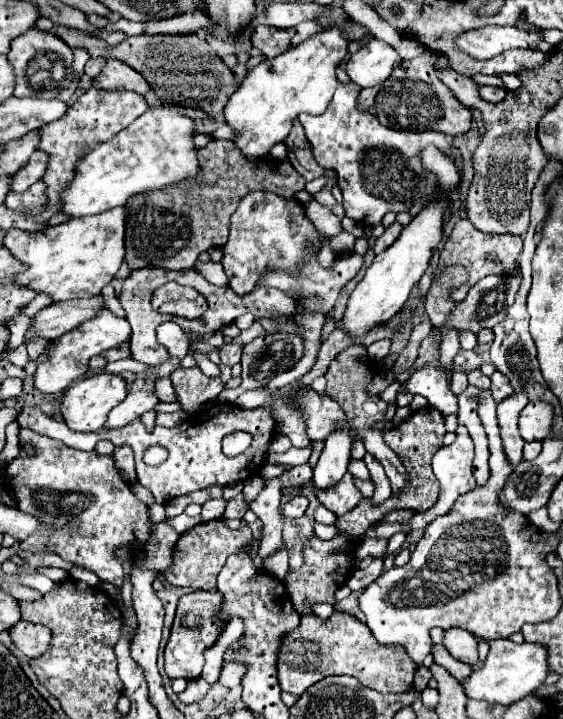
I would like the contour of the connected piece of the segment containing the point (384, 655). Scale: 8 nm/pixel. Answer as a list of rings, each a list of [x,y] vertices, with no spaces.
[[[332,613],[332,617],[328,621],[322,621],[316,615],[310,617],[302,617],[300,625],[286,633],[278,651],[278,679],[280,679],[280,687],[286,693],[292,695],[300,695],[300,687],[310,687],[314,683],[318,683],[320,679],[328,677],[328,675],[354,675],[364,687],[370,687],[378,693],[394,693],[394,695],[402,695],[402,693],[412,693],[414,691],[414,671],[416,665],[414,661],[406,655],[404,647],[398,645],[380,645],[374,635],[370,633],[366,623],[360,623],[356,617],[348,615],[348,613]]]

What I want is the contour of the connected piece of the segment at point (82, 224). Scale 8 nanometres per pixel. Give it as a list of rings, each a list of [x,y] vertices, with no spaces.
[[[116,207],[102,215],[70,219],[38,233],[12,229],[4,237],[4,247],[28,265],[26,273],[18,277],[18,283],[34,287],[40,293],[48,293],[54,301],[94,297],[112,281],[124,261],[124,225],[126,207]]]

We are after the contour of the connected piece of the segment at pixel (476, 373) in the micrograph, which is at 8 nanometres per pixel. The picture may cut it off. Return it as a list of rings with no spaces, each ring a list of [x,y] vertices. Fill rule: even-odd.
[[[480,369],[473,370],[467,374],[469,385],[478,387],[480,390],[488,389],[491,386],[491,380],[485,376]]]

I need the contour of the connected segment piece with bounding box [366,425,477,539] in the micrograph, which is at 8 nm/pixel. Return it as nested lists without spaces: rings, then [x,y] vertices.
[[[460,425],[460,427],[456,429],[456,441],[454,441],[452,445],[448,445],[448,447],[438,449],[438,451],[436,451],[436,455],[434,455],[434,459],[432,459],[432,469],[434,469],[434,475],[436,475],[436,479],[440,481],[440,497],[438,497],[436,505],[434,505],[434,507],[430,507],[428,511],[424,511],[424,513],[420,513],[420,515],[412,517],[412,521],[410,521],[408,525],[402,525],[402,527],[400,527],[400,525],[376,525],[376,527],[370,528],[367,531],[366,537],[389,539],[397,532],[406,533],[406,531],[420,529],[420,527],[424,529],[424,527],[426,527],[426,525],[430,525],[434,519],[438,519],[438,517],[446,515],[446,513],[452,509],[458,497],[475,489],[477,486],[472,473],[473,459],[474,443],[472,443],[472,437],[470,437],[468,429],[466,429],[464,425]]]

